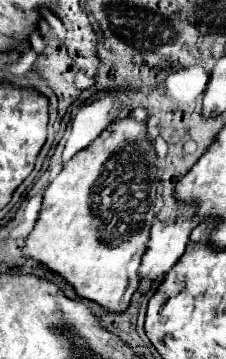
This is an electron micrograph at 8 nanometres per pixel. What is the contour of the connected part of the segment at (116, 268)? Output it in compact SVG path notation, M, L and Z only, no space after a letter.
M122 118L110 124L96 138L96 142L92 142L92 146L80 150L80 154L66 162L64 170L50 182L44 192L38 220L22 254L26 258L34 258L38 264L64 278L80 298L102 306L106 312L124 312L138 288L138 266L146 250L150 224L156 216L154 204L158 178L154 158L154 148L146 134L144 122Z

